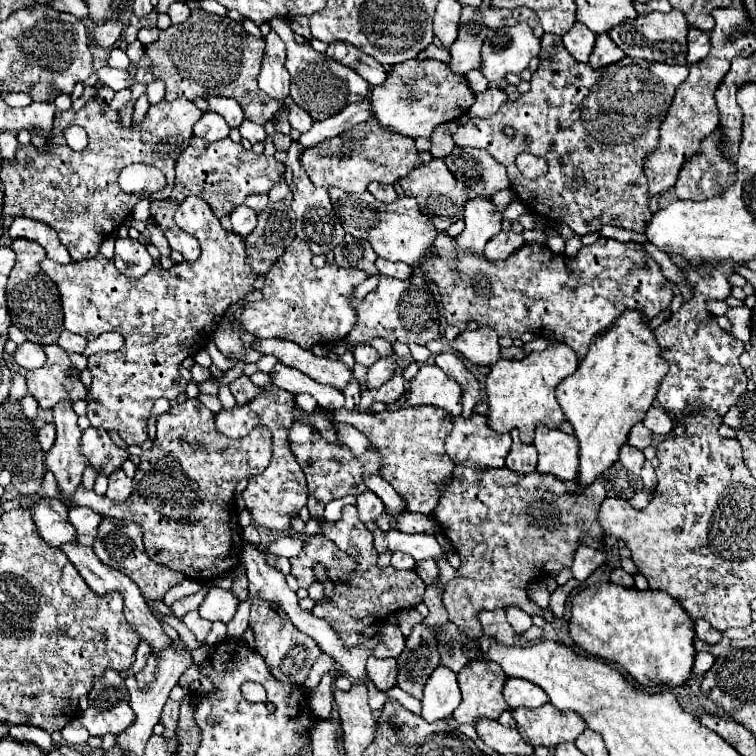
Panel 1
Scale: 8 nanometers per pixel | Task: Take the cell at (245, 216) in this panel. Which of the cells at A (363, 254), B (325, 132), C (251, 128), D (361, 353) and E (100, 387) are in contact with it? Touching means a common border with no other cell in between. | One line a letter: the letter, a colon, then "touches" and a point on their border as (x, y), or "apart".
A: apart
B: apart
C: apart
D: apart
E: touches (237, 234)

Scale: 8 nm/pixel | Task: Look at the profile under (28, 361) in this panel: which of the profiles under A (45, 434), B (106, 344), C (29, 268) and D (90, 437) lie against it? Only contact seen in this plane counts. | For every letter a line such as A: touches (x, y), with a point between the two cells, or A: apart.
A: apart
B: apart
C: touches (34, 342)
D: apart

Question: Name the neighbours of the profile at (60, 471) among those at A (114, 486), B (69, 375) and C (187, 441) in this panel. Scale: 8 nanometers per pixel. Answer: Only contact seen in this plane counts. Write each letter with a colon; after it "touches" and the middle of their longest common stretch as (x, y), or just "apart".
A: apart
B: touches (60, 402)
C: touches (72, 492)

